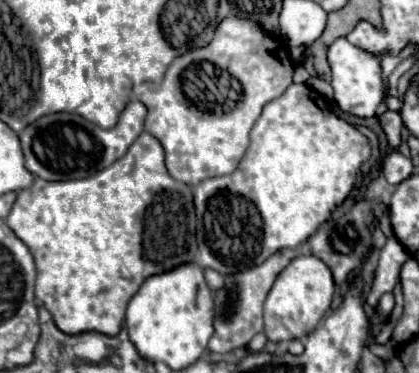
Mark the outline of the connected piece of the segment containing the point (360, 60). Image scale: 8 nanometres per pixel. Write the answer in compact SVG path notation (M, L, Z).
M339 38L329 46L327 60L331 66L331 74L333 74L331 86L335 92L335 102L339 104L339 108L343 112L349 112L349 114L359 116L359 118L375 116L375 110L383 100L381 58L383 56L375 56L375 54L369 54L365 50L359 50L347 38Z

